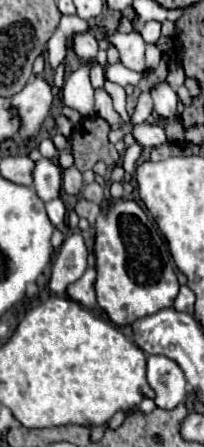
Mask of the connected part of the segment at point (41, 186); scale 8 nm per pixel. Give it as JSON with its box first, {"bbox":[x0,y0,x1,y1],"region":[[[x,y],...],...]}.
{"bbox":[33,159,61,201],"region":[[[41,159],[35,163],[35,171],[33,171],[33,189],[37,193],[39,199],[43,201],[51,201],[55,197],[59,197],[61,193],[61,169],[55,161],[51,159]]]}

